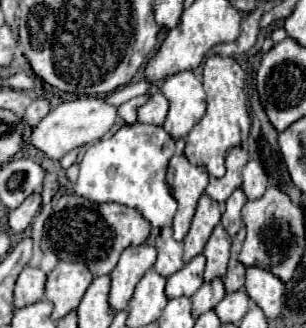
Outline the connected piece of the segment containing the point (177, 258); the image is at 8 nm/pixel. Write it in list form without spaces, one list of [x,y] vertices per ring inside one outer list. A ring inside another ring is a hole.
[[[164,226],[160,236],[156,238],[156,250],[158,250],[158,258],[156,258],[154,270],[158,274],[162,274],[164,278],[172,276],[174,272],[178,272],[184,266],[184,262],[182,262],[182,242],[174,240],[170,226]]]

